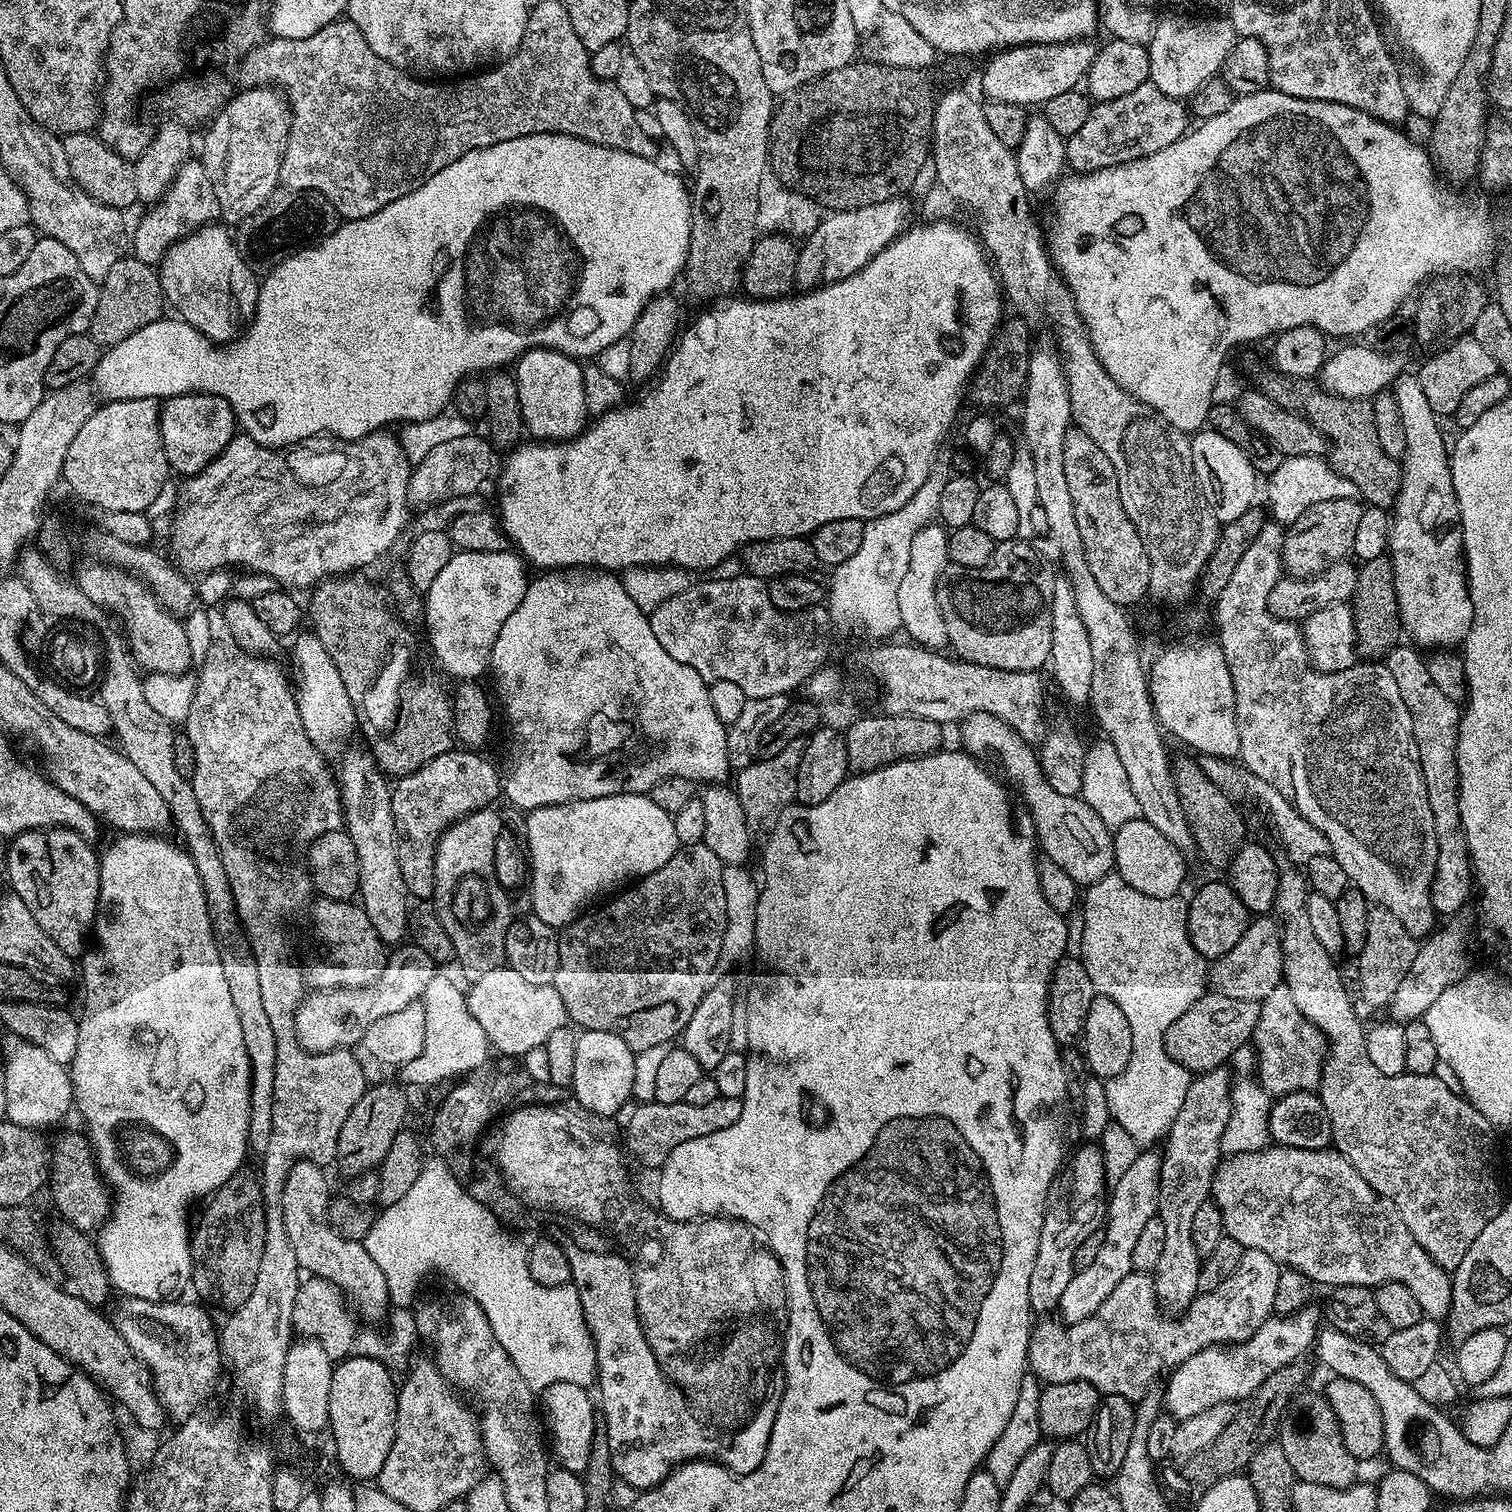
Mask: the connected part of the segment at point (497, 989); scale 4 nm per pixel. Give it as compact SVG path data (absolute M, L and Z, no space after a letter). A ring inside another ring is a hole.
M501 966L481 972L475 977L472 989L467 989L470 1012L486 1032L491 1047L504 1058L522 1058L526 1050L542 1048L554 1030L569 1023L566 1006L551 984L531 984L518 970Z

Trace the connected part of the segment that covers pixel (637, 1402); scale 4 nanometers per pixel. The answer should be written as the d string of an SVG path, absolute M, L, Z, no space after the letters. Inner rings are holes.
M579 1252L572 1257L572 1283L582 1302L582 1314L588 1327L591 1347L596 1350L596 1384L600 1388L598 1404L602 1409L602 1428L608 1434L612 1469L617 1477L639 1490L647 1490L655 1488L671 1472L690 1460L715 1457L716 1440L708 1436L704 1429L705 1421L698 1418L690 1407L687 1396L661 1372L658 1358L654 1350L650 1350L638 1314L632 1264L626 1266L612 1256Z

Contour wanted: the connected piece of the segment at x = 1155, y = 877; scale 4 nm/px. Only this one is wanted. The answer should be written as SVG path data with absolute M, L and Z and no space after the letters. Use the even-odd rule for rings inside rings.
M1143 818L1126 822L1126 826L1115 829L1113 840L1114 872L1138 894L1150 894L1150 898L1170 898L1181 891L1184 884L1185 853L1165 838L1155 826Z

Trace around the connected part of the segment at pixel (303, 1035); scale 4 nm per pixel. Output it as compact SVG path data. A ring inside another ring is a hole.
M411 942L401 943L391 949L376 983L365 988L326 988L305 995L294 1012L296 1037L308 1052L351 1049L363 1041L366 1030L370 1030L378 1018L398 1014L398 1010L417 1003L430 980L437 975L438 965L430 958L430 954L426 954L426 950Z

